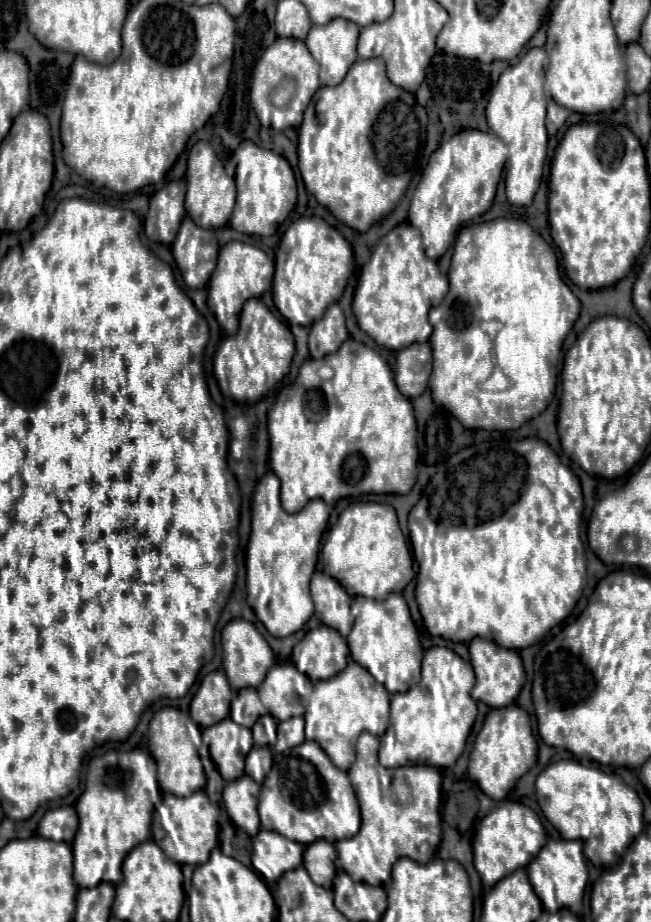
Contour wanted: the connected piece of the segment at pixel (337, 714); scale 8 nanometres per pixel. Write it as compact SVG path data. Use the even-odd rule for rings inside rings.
M350 661L346 671L314 685L314 693L304 715L306 739L316 741L328 753L328 757L332 757L332 763L338 769L348 771L354 763L354 747L358 735L362 731L384 735L388 727L388 707L390 693L384 689L384 685L380 685L378 681L374 683L374 677L364 667L360 667L356 661Z

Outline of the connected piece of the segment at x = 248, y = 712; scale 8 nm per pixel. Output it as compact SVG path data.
M240 689L232 701L232 709L230 709L230 717L244 727L252 727L256 723L256 719L260 717L258 709L262 711L260 699L256 695L256 689Z

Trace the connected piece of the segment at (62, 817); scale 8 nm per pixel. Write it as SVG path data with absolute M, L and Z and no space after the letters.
M64 806L48 811L40 825L38 825L38 835L48 837L52 841L64 841L71 843L77 832L79 819L75 807Z

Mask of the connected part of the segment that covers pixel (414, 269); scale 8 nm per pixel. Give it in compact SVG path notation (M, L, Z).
M402 223L380 239L372 259L361 268L352 311L364 333L378 345L398 351L416 341L428 341L432 333L428 311L440 305L446 293L448 277L440 273L434 259L426 257L420 231Z

